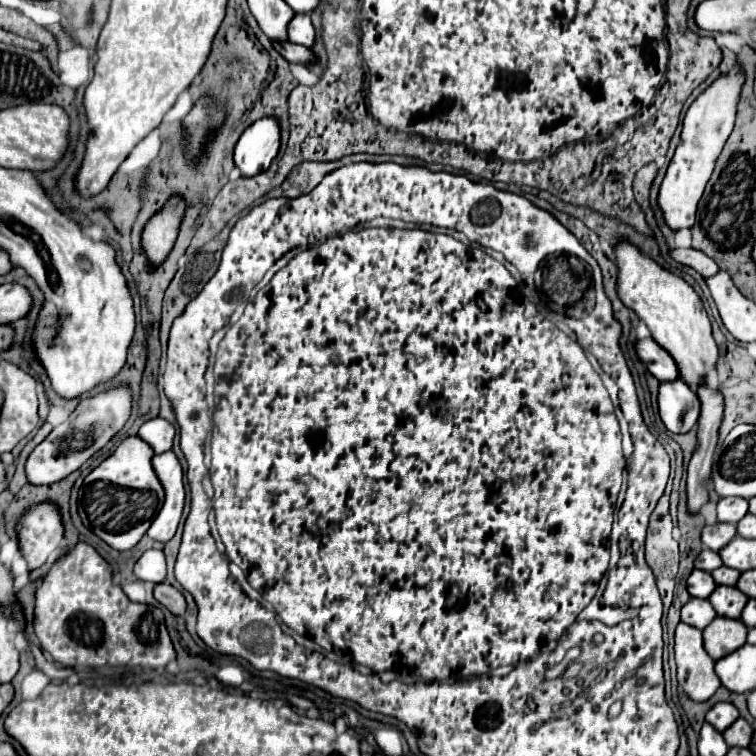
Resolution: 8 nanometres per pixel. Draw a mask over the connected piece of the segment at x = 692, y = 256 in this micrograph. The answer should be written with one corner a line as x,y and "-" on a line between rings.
671,249
671,257
673,257
675,261
679,261
679,263
683,263
683,265
693,267
693,269
699,271
703,277
717,273
715,261
713,261
709,255
697,251
697,249

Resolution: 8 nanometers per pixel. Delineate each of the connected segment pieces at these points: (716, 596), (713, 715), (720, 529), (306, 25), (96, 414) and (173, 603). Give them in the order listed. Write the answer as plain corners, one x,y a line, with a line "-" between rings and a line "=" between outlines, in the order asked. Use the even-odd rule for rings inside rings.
719,585
713,595
709,597
713,609
717,611
717,615
723,617
731,617
731,619
739,619
741,611
745,607
745,603
749,601
747,595
743,595
741,591
737,591
737,587
725,587
=
715,703
709,713
707,713
707,723
711,723
717,731
725,731
735,719
739,717
737,707
733,707
733,703
=
715,523
715,525
703,529
701,541
703,541
703,545
709,547
711,551
721,551
735,535
737,535
735,525
729,525
729,523
=
295,15
289,23
289,41
303,45
303,47
313,47
315,45
315,27
309,19
309,15
=
127,387
105,391
93,399
83,401
65,423
57,425
45,441
41,441
25,463
25,477
31,485
47,485
65,479
77,471
95,451
107,445
107,441
125,425
131,411
131,395
=
157,583
153,589
155,599
165,605
173,615
183,615
185,613
185,597
181,595
181,591
177,591
173,585
169,583

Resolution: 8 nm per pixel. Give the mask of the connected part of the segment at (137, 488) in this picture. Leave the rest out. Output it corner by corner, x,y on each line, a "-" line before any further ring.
125,437
83,481
79,517
87,529
117,551
135,547
163,505
163,487
151,467
151,457
153,449
145,441
139,437

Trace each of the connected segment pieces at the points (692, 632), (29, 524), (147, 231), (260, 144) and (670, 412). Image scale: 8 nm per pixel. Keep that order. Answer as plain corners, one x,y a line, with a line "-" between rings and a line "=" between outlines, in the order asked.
679,623
675,631
675,661
677,661
677,681
679,687
693,699
693,701
707,701
719,687
721,681
715,675
715,661
703,649
701,631
689,627
687,623
=
37,503
19,521
17,527
21,553
29,563
29,569
43,565
49,555
61,545
63,525
57,505
=
169,199
169,203
143,227
141,247
149,263
161,263
161,259
173,249
181,227
181,211
185,211
181,199
=
271,117
247,127
235,147
235,167
239,167
241,177
267,171
279,151
279,139
279,125
=
677,379
659,387
659,415
665,427
673,433
687,433
699,419
699,397
695,391

